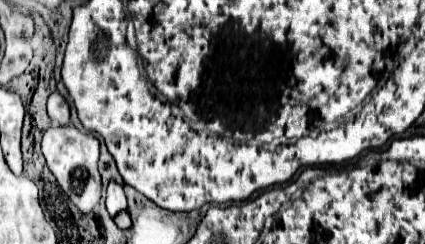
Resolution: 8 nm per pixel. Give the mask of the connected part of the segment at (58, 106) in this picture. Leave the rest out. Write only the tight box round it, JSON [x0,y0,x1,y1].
[48,92,70,124]

